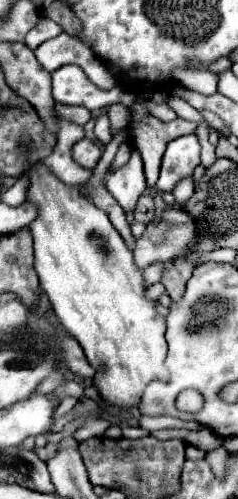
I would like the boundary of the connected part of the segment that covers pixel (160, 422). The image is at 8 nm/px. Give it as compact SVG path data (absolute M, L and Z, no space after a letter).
M141 416L139 418L139 428L147 430L147 432L155 432L155 430L163 430L163 428L187 428L187 430L201 430L203 426L197 422L183 422L177 418L169 418L169 416Z

